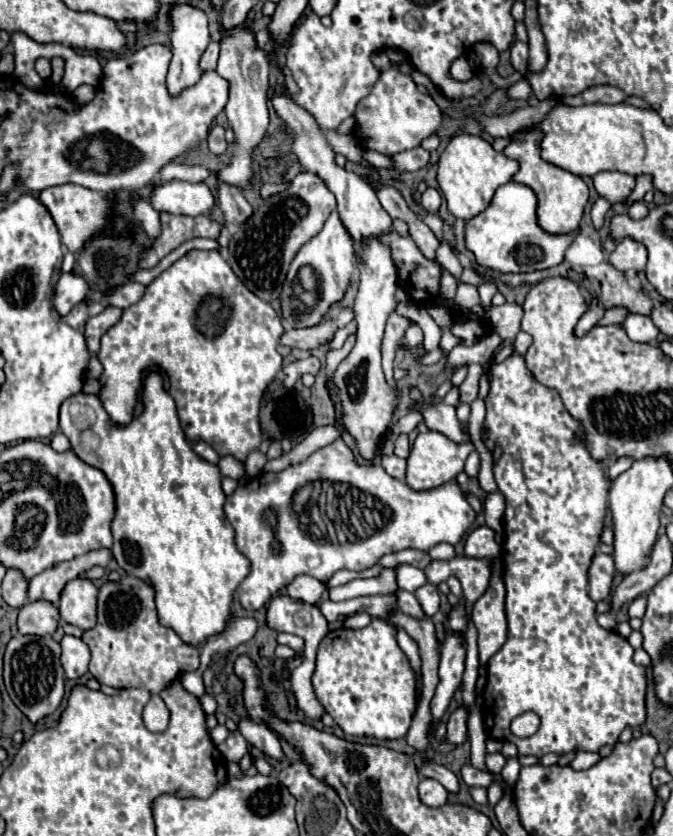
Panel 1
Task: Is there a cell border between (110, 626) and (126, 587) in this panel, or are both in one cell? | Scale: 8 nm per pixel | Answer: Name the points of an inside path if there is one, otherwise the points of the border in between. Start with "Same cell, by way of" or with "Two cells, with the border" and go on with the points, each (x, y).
Same cell, by way of (122, 607)

